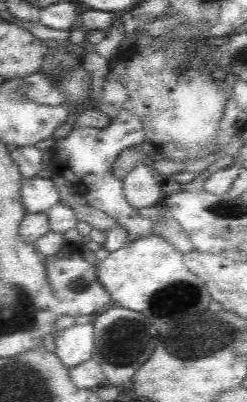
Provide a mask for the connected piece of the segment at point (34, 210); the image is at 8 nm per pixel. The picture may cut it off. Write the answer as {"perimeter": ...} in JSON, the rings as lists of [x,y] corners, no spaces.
{"perimeter":[[[50,177],[23,178],[21,199],[27,214],[47,214],[55,204],[63,202],[56,184]]]}

